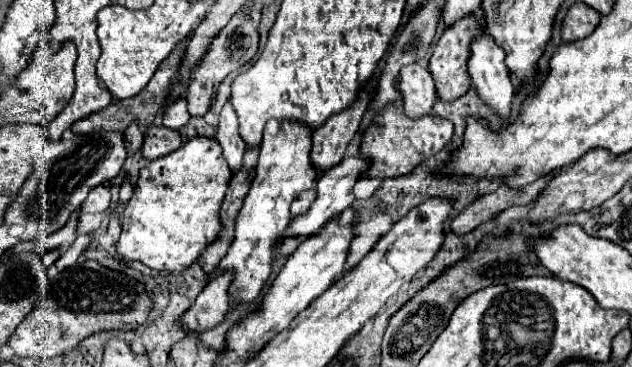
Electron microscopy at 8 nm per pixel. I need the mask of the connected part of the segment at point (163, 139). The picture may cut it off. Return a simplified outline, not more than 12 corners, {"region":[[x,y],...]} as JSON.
{"region":[[151,124],[145,128],[141,154],[147,160],[181,146],[177,130]]}

